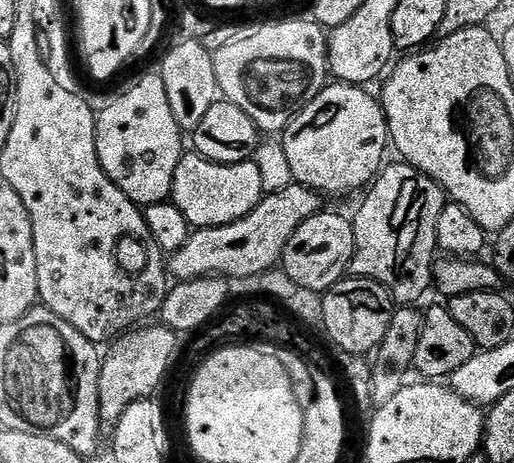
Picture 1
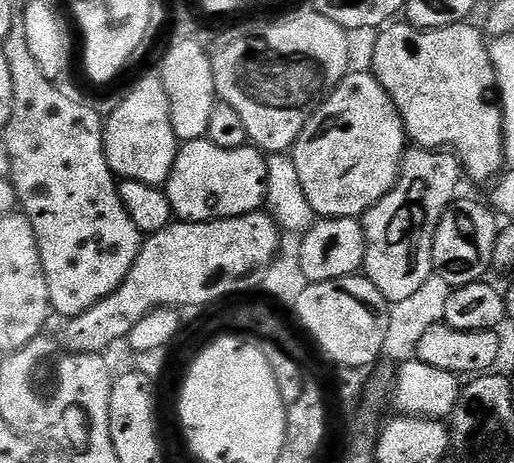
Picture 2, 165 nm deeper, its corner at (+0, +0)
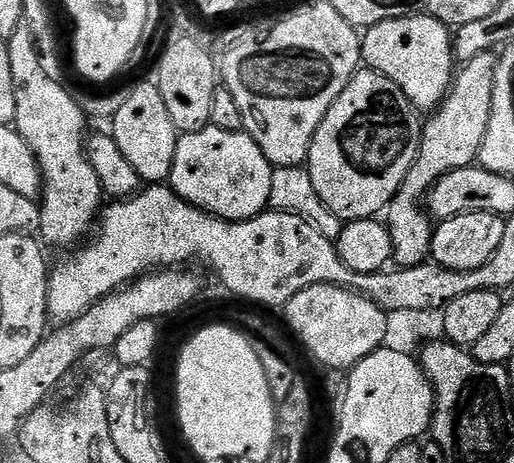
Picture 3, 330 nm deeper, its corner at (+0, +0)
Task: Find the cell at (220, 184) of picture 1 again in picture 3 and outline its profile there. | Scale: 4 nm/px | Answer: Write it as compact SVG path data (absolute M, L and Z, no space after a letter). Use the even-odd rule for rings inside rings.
M209 126L199 128L197 132L185 132L177 139L170 187L190 206L208 212L219 220L249 220L268 208L272 169L272 163L266 154L262 154L258 142L254 142L247 132L231 132Z

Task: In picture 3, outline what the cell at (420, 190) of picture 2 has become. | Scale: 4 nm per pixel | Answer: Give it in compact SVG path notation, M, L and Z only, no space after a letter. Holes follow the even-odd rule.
M490 52L478 54L469 64L455 73L451 88L439 108L423 121L420 149L410 174L402 182L396 197L388 203L386 223L392 243L392 259L399 267L413 268L425 263L432 254L434 221L428 215L428 192L443 176L459 168L471 168L477 163L480 147L490 126L491 102L497 57ZM461 71L461 72L460 72Z

